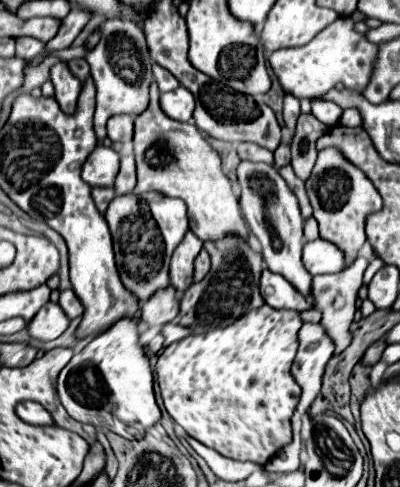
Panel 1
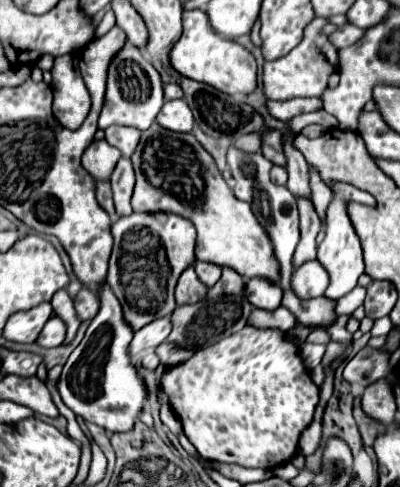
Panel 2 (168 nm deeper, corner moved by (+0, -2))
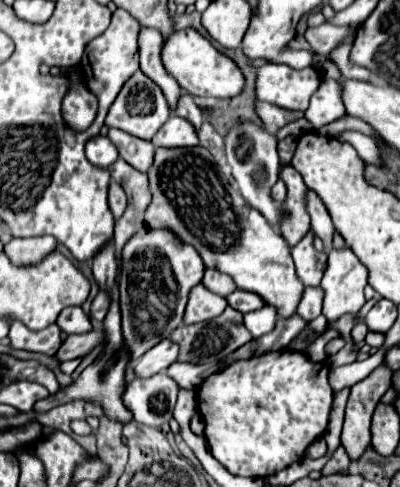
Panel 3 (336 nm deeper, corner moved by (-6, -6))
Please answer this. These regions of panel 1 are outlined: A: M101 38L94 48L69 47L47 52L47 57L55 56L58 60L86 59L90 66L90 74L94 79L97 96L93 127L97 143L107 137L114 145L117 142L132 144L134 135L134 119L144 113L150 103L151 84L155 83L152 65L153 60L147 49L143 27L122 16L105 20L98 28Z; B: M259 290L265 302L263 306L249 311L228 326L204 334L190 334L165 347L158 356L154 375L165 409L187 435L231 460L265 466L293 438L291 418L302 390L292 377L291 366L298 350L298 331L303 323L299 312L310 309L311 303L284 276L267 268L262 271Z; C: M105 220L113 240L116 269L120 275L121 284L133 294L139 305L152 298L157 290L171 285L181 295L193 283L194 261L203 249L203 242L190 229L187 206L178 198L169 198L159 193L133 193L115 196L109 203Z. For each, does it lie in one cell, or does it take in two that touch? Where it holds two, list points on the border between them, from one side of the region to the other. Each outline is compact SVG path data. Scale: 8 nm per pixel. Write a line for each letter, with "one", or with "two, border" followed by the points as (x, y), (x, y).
A: two, border (132, 117), (123, 113), (114, 115), (106, 123), (107, 136)
B: two, border (264, 303), (278, 309), (295, 309), (298, 312)
C: two, border (190, 231), (172, 252), (168, 272), (170, 284)

